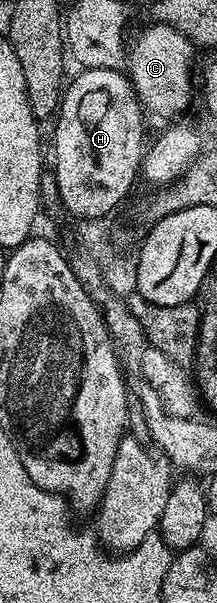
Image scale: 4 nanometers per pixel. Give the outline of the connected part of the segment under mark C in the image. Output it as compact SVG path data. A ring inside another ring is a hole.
M155 21L154 26L146 26L128 46L128 77L134 85L143 111L159 114L166 120L174 120L190 106L194 94L196 98L196 82L190 65L194 62L195 47L175 26L167 26L165 22Z

